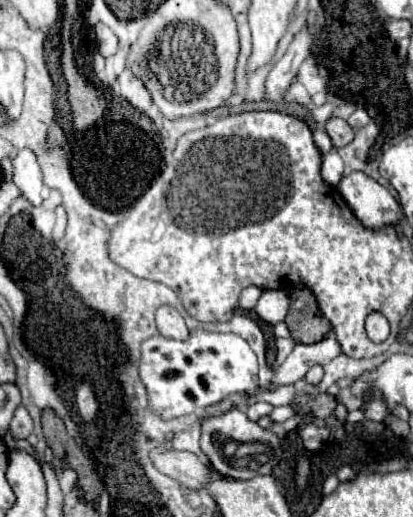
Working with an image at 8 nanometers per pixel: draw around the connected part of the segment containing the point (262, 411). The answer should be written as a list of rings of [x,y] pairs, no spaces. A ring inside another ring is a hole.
[[[253,403],[253,405],[249,405],[249,407],[245,409],[245,415],[247,415],[251,421],[259,421],[259,417],[269,415],[271,409],[273,409],[273,407],[271,407],[269,403]]]

